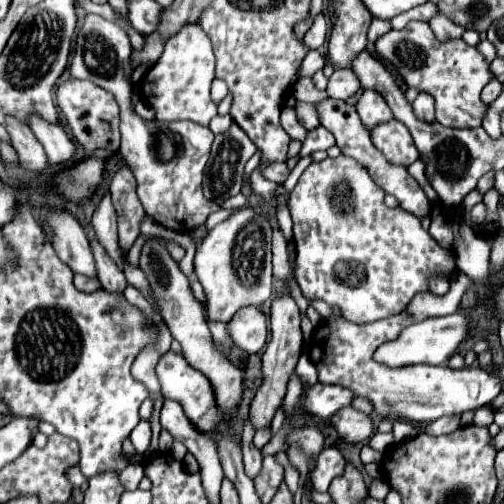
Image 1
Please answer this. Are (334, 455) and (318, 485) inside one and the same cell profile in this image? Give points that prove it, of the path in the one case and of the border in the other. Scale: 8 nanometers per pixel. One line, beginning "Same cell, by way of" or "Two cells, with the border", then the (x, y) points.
Same cell, by way of (330, 470)

